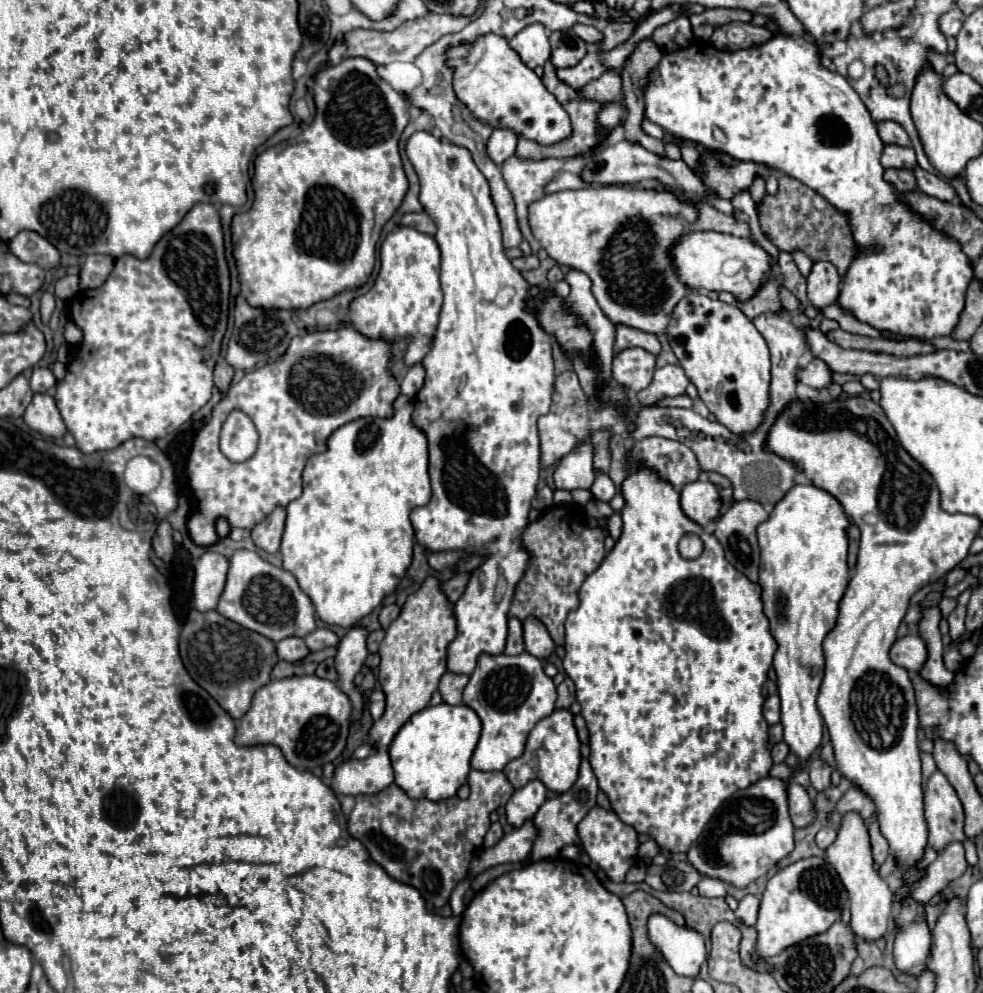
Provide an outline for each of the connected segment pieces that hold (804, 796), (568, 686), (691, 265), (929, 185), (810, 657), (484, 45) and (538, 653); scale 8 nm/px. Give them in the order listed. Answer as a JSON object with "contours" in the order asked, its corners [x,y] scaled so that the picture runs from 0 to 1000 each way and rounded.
{"contours":[[[[802,789],[802,815],[808,833],[818,833],[828,825],[828,809],[824,807],[820,795],[812,789]]],[[[576,682],[576,684],[568,690],[568,706],[566,706],[566,714],[578,714],[584,706],[586,706],[584,688]]],[[[726,233],[696,235],[682,249],[682,259],[690,281],[698,289],[712,293],[741,293],[749,301],[763,301],[769,295],[769,291],[777,285],[779,277],[785,275],[787,267],[785,259],[763,241],[753,241],[747,237]]],[[[934,166],[928,170],[928,174],[930,174],[930,178],[932,178],[934,190],[940,192],[942,196],[948,196],[948,198],[958,200],[958,202],[968,202],[968,200],[970,200],[973,194],[970,194],[968,186],[966,186],[962,180],[958,180],[958,178],[954,178],[954,176],[950,176],[950,174],[944,174],[944,172],[936,170]]],[[[808,488],[785,513],[781,525],[771,529],[771,549],[773,549],[773,575],[771,589],[775,591],[775,607],[777,619],[783,625],[783,637],[791,648],[787,658],[787,674],[791,700],[796,708],[796,732],[798,746],[814,766],[820,766],[836,746],[836,720],[830,712],[830,700],[836,688],[838,678],[838,656],[836,646],[840,637],[848,631],[852,621],[852,605],[863,589],[863,569],[861,569],[861,553],[863,541],[861,535],[865,531],[865,523],[859,517],[855,505],[846,501],[842,494],[830,488]]],[[[494,33],[494,35],[488,35],[480,43],[456,47],[452,63],[454,63],[454,67],[462,69],[460,90],[462,90],[464,100],[470,106],[474,106],[478,110],[480,118],[484,118],[488,124],[498,126],[501,130],[519,130],[525,136],[545,142],[547,146],[566,146],[566,144],[582,138],[582,124],[580,124],[578,114],[568,104],[568,100],[553,88],[551,80],[529,61],[527,53],[517,45],[515,37],[505,35],[505,33]]],[[[535,621],[531,625],[531,629],[533,629],[535,658],[539,658],[547,664],[557,664],[560,658],[564,656],[564,646],[562,646],[557,633],[553,631],[553,627],[545,621]]]]}

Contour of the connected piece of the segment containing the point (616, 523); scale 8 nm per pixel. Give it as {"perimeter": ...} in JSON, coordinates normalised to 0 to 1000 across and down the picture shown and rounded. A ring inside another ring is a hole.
{"perimeter":[[[627,516],[619,522],[619,534],[625,545],[628,545],[633,536],[633,523],[631,517]]]}

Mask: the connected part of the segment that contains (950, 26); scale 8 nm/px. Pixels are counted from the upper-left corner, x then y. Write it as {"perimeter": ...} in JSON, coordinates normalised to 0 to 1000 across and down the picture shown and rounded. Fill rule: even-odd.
{"perimeter":[[[966,9],[964,13],[960,13],[954,21],[956,25],[956,31],[962,35],[962,37],[973,37],[975,35],[975,29],[979,27],[979,21],[983,19],[983,15],[977,11],[977,9]]]}

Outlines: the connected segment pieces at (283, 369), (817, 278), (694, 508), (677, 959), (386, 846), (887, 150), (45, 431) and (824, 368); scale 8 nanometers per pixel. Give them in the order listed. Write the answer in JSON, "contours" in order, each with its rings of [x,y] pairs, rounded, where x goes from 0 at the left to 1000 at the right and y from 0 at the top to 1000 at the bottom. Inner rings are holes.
{"contours":[[[[346,329],[342,333],[319,333],[307,339],[299,339],[287,362],[273,366],[256,376],[250,376],[240,388],[236,388],[230,400],[222,404],[222,408],[214,418],[214,424],[199,438],[195,448],[191,464],[191,482],[203,509],[203,515],[199,515],[191,523],[193,525],[191,535],[195,545],[208,551],[218,549],[220,547],[218,525],[222,521],[228,521],[234,527],[234,531],[256,533],[262,525],[267,525],[267,521],[271,521],[271,517],[275,517],[275,513],[283,509],[291,511],[295,505],[305,501],[307,472],[311,464],[317,458],[332,454],[334,440],[344,430],[368,420],[397,422],[401,418],[399,406],[407,398],[407,388],[395,374],[395,362],[397,362],[397,345],[387,341],[385,343],[372,341],[358,329]],[[238,412],[250,416],[258,424],[264,438],[262,454],[254,464],[248,466],[232,464],[222,452],[222,436],[232,416]]],[[[828,265],[826,275],[822,277],[822,303],[834,313],[850,305],[855,297],[855,279],[848,267]]],[[[722,484],[698,486],[692,494],[692,509],[694,509],[694,515],[698,517],[698,521],[702,521],[704,525],[708,525],[714,531],[724,527],[730,521],[732,511],[734,511],[730,492]]],[[[663,921],[659,940],[667,956],[678,964],[680,972],[696,984],[710,984],[712,972],[718,968],[718,952],[712,940],[686,932],[675,921]]],[[[478,776],[476,791],[476,805],[419,805],[403,789],[389,799],[364,801],[354,825],[354,837],[397,883],[425,895],[429,905],[439,913],[450,913],[456,909],[464,889],[474,883],[478,865],[490,855],[492,841],[498,833],[498,819],[515,811],[523,797],[511,776]]],[[[899,146],[895,164],[897,164],[897,168],[928,170],[932,166],[930,150],[928,148],[918,148],[918,146]]],[[[49,396],[35,398],[33,406],[26,410],[24,426],[31,432],[35,432],[47,440],[53,440],[53,442],[61,442],[67,436],[67,428],[65,428],[63,418],[57,410],[57,404]]],[[[826,362],[820,370],[816,370],[812,374],[812,384],[826,390],[826,392],[836,392],[846,386],[846,380],[844,380],[844,372],[838,364]]]]}

